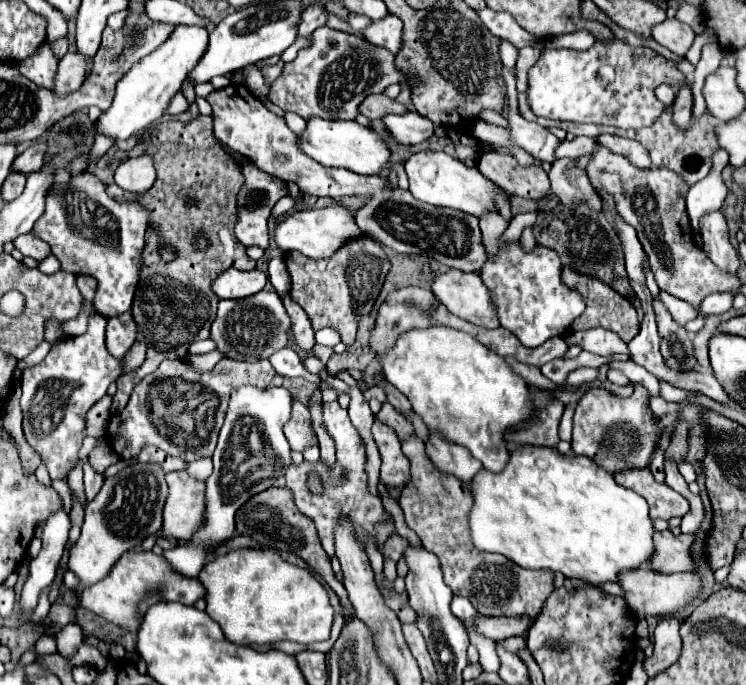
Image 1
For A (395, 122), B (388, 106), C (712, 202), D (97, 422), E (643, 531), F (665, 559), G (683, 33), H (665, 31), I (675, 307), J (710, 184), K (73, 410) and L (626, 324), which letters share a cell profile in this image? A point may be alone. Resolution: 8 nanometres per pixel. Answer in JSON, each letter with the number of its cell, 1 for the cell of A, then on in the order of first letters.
{"A":1,"B":2,"C":3,"D":4,"E":5,"F":6,"G":7,"H":7,"I":8,"J":3,"K":9,"L":10}

